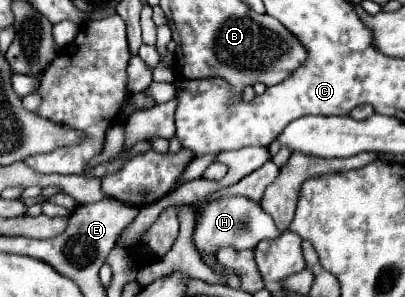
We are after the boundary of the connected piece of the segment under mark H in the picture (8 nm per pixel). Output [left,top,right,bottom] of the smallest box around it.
[192,195,280,255]

